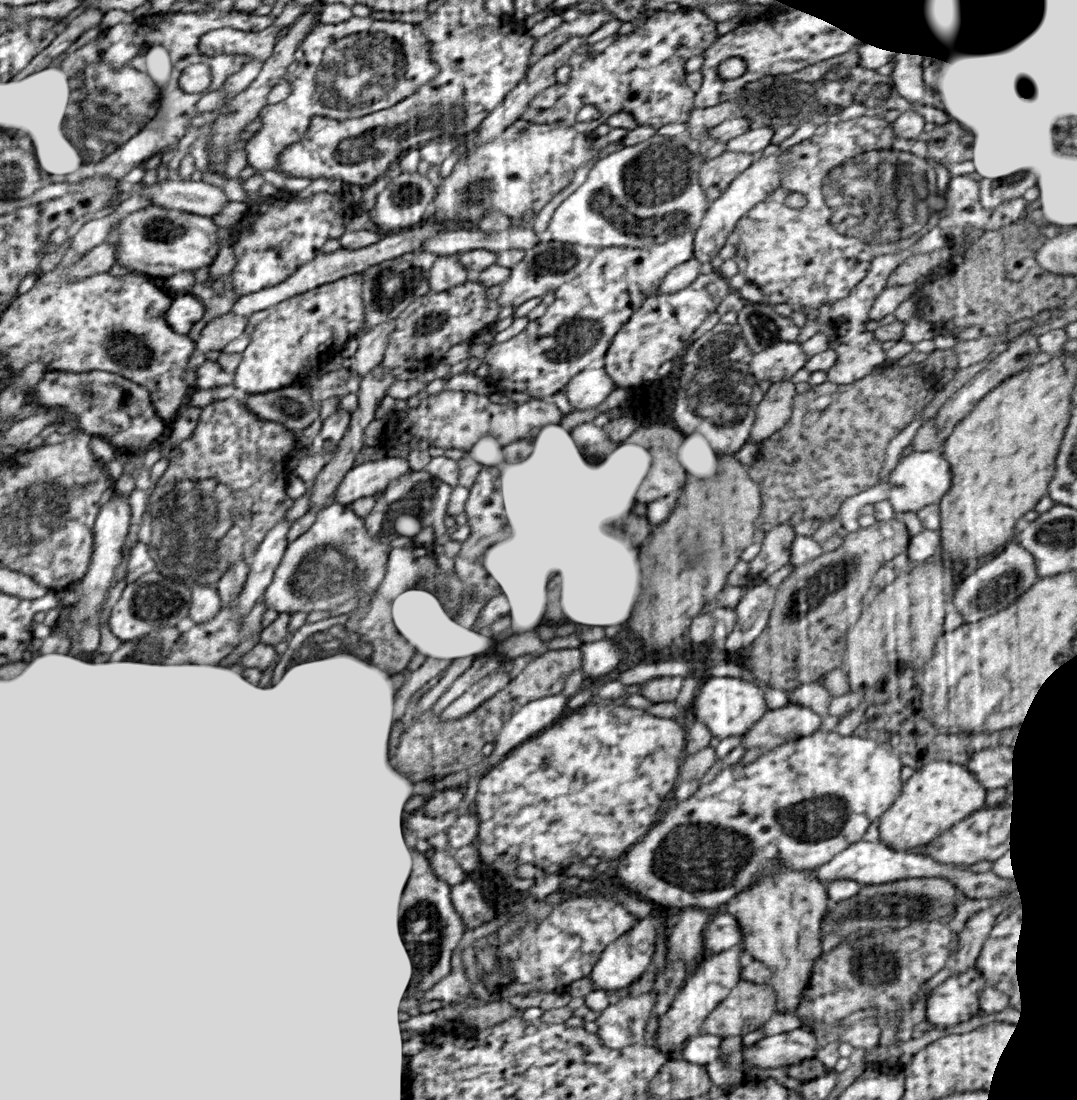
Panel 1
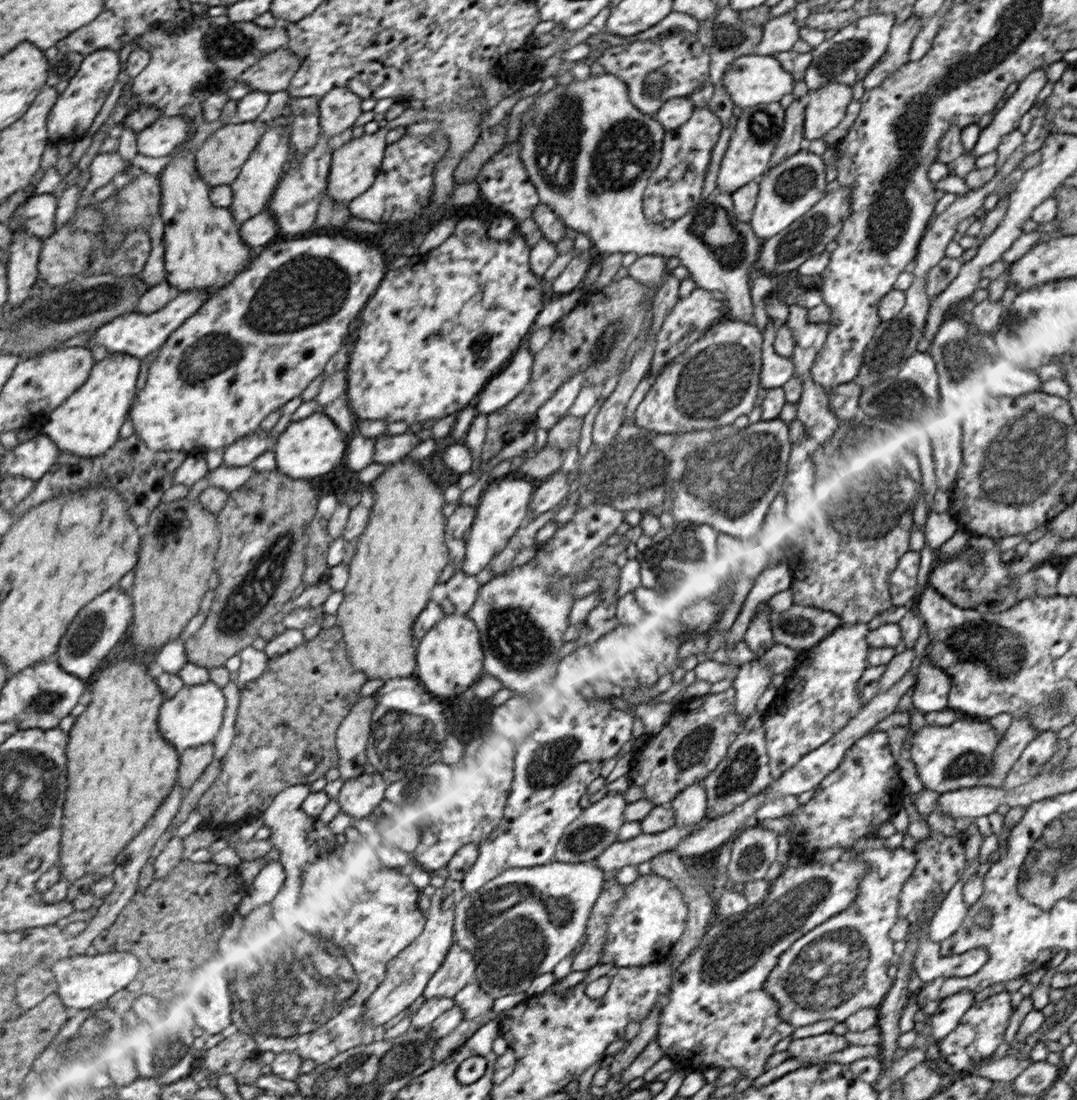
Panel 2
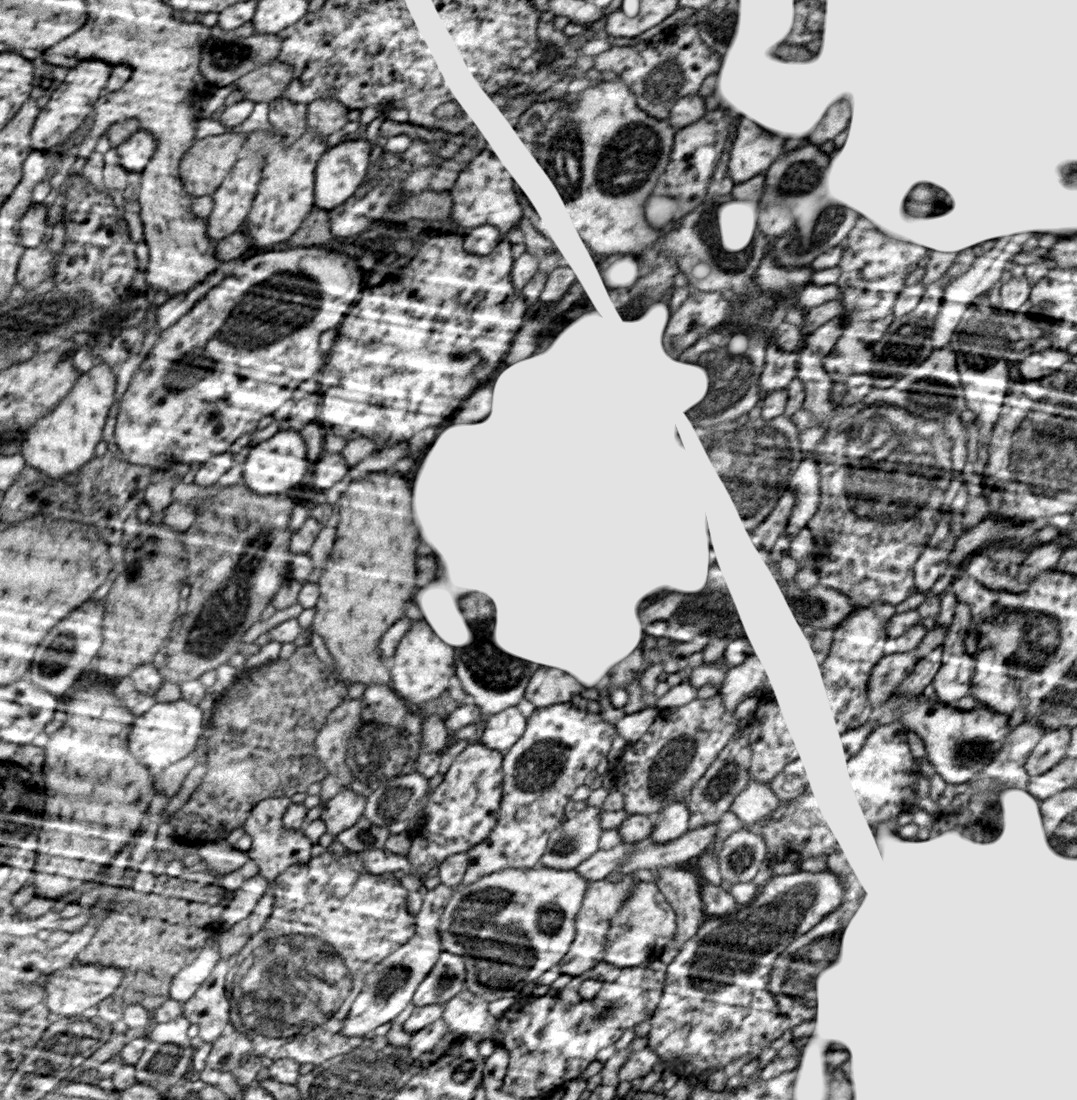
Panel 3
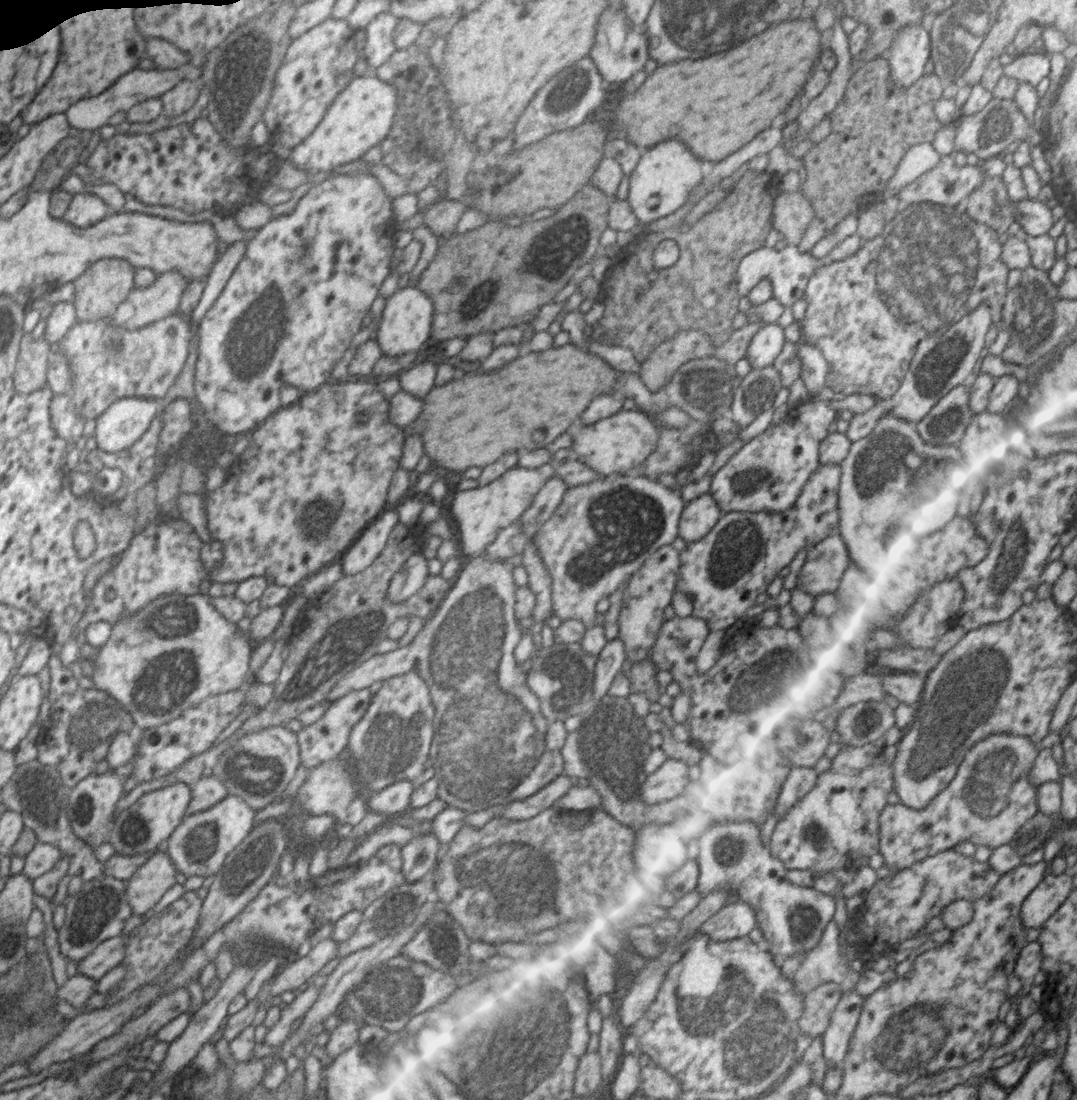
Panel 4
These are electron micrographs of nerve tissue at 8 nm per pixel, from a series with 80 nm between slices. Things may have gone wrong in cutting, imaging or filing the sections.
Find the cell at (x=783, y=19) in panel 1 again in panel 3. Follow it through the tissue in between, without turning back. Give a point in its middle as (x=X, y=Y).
(x=432, y=1098)

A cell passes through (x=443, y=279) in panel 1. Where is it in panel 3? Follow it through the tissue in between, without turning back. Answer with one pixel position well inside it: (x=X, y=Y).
(x=671, y=822)

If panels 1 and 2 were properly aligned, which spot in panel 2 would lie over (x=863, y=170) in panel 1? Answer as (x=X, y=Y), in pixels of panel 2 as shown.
(x=317, y=1006)

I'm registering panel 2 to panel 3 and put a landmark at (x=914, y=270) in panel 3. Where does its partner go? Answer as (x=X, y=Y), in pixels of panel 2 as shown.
(x=897, y=278)

